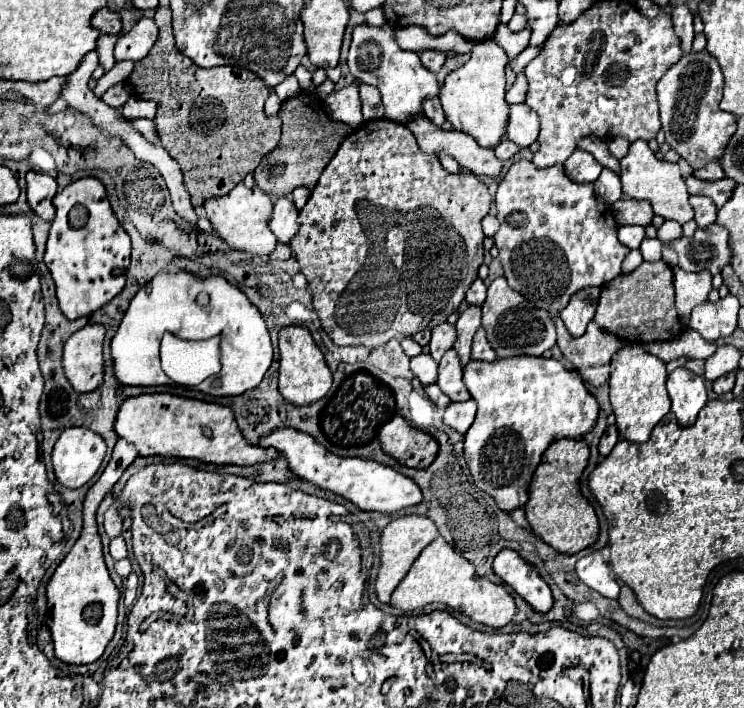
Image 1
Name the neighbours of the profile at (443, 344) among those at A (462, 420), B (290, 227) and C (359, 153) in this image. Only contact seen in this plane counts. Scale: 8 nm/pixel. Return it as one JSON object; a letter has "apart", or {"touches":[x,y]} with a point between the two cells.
{"A":"apart","B":"apart","C":{"touches":[438,323]}}

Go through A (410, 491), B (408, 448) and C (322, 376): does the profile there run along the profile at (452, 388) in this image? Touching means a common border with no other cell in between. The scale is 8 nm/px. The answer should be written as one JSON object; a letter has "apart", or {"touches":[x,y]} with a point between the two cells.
{"A":"apart","B":"apart","C":"apart"}

